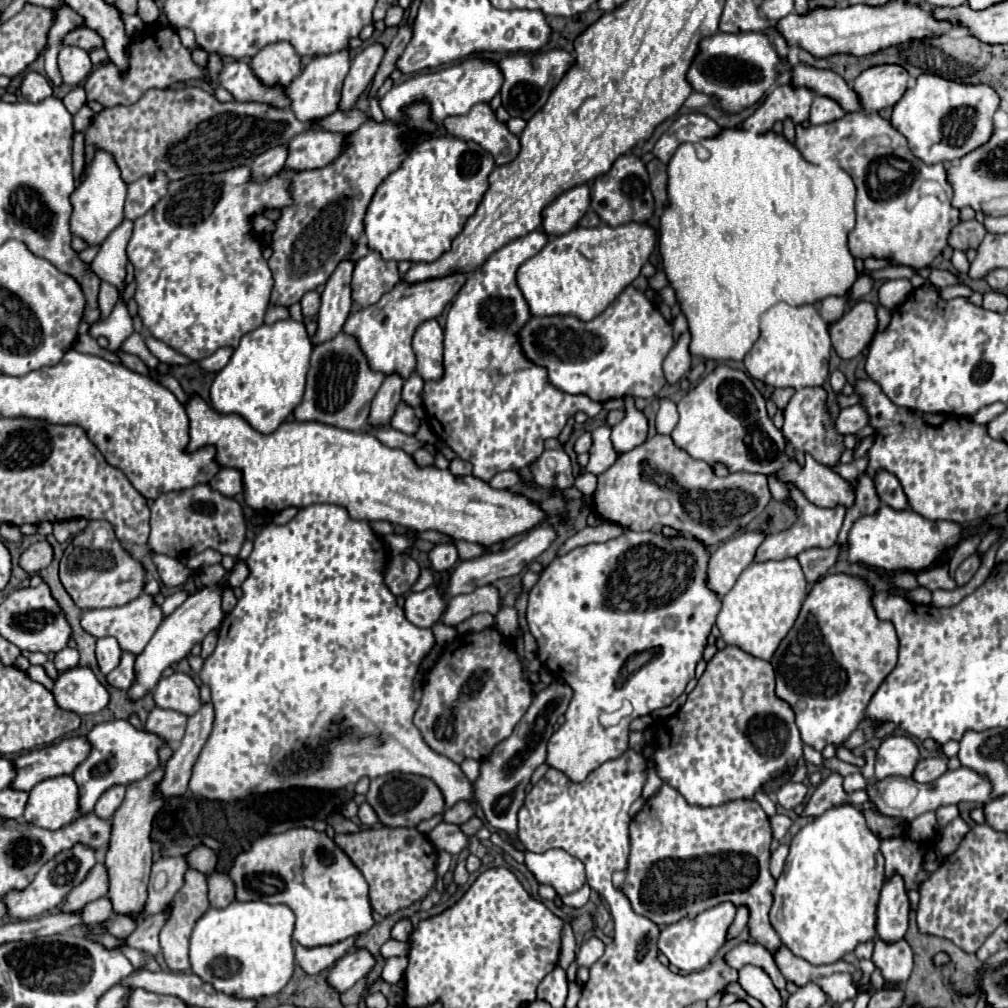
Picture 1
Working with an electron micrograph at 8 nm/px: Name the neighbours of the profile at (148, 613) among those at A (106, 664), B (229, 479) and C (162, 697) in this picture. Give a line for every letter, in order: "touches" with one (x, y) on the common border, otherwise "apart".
A: touches (115, 639)
B: apart
C: apart

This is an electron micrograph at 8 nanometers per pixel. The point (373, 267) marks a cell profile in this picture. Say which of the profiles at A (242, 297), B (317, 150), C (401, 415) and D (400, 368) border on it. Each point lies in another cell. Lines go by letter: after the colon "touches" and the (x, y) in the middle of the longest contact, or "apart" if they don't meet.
A: apart
B: apart
C: apart
D: touches (383, 294)

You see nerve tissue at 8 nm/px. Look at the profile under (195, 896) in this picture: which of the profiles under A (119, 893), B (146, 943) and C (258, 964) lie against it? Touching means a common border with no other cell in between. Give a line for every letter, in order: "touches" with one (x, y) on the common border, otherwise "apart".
A: apart
B: touches (159, 942)
C: touches (190, 937)

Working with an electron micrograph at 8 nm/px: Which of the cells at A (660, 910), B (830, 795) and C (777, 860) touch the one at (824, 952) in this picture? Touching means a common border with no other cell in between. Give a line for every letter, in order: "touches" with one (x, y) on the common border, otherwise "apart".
A: touches (769, 912)
B: touches (837, 805)
C: touches (784, 863)

